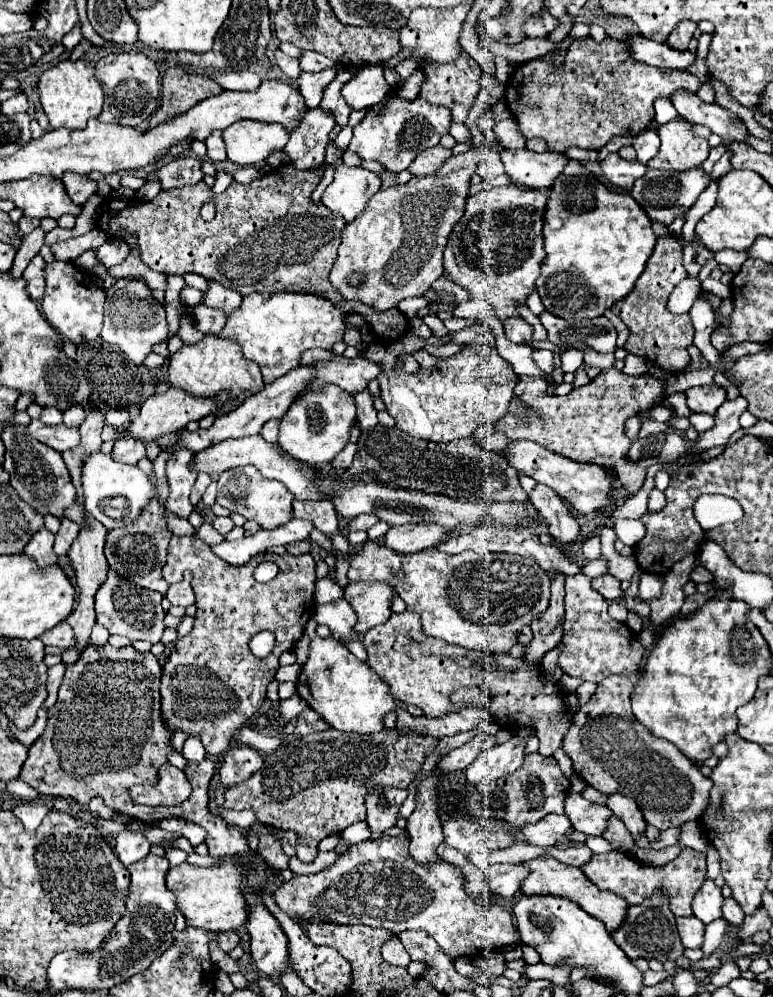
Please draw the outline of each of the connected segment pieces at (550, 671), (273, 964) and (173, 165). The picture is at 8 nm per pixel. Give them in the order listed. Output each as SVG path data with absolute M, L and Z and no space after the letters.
M557 648L555 650L551 650L551 652L547 652L547 656L543 658L543 664L541 664L541 668L547 677L547 679L558 682L562 676L562 672L557 666Z
M243 892L247 900L247 922L245 928L251 936L251 958L261 972L277 978L281 970L289 968L287 962L287 936L283 934L279 922L261 904L259 898Z
M175 158L169 164L163 164L157 170L157 176L161 176L163 188L177 188L177 186L187 186L187 184L195 184L199 180L203 180L203 172L201 172L201 164L203 160L199 158Z

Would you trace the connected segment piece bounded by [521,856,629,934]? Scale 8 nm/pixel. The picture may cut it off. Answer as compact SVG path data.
M539 856L527 862L527 866L531 868L529 878L523 882L521 886L521 894L533 896L563 896L573 900L575 904L579 904L587 914L595 916L597 920L601 920L607 928L607 932L611 934L615 928L619 928L619 924L623 924L623 916L627 916L627 900L623 900L621 896L615 896L613 892L603 892L599 888L595 888L595 884L591 884L591 880L587 880L587 876L583 876L581 868L575 866L567 866L555 858L547 858L547 856Z

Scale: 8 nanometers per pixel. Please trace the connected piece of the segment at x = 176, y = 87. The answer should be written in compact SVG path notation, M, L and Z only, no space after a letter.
M183 66L167 68L161 76L161 106L153 114L147 128L163 124L171 120L171 116L179 116L191 110L191 106L195 106L199 100L217 96L219 92L223 92L223 88L207 76L189 74Z

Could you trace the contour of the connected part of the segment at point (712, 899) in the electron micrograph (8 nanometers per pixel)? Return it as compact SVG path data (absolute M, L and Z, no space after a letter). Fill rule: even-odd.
M705 880L701 890L695 894L695 900L693 900L695 916L703 924L709 924L711 920L717 920L717 918L723 916L721 914L721 906L723 906L721 888L717 888L713 880Z

